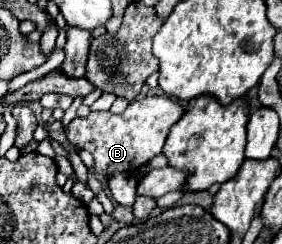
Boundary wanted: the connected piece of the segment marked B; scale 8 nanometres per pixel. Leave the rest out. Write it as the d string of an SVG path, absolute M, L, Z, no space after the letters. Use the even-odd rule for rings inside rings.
M145 96L141 100L133 100L123 114L91 112L85 118L75 118L65 126L65 136L75 148L89 150L93 154L93 168L97 174L111 178L115 174L135 172L161 154L171 126L181 116L183 108L177 100L169 96Z

